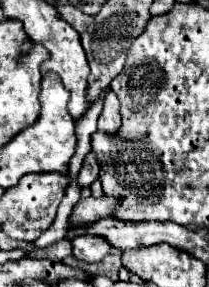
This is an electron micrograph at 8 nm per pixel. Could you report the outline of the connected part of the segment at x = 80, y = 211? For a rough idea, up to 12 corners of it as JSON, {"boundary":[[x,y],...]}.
{"boundary":[[107,195],[81,199],[71,225],[93,223],[109,217],[119,199]]}

